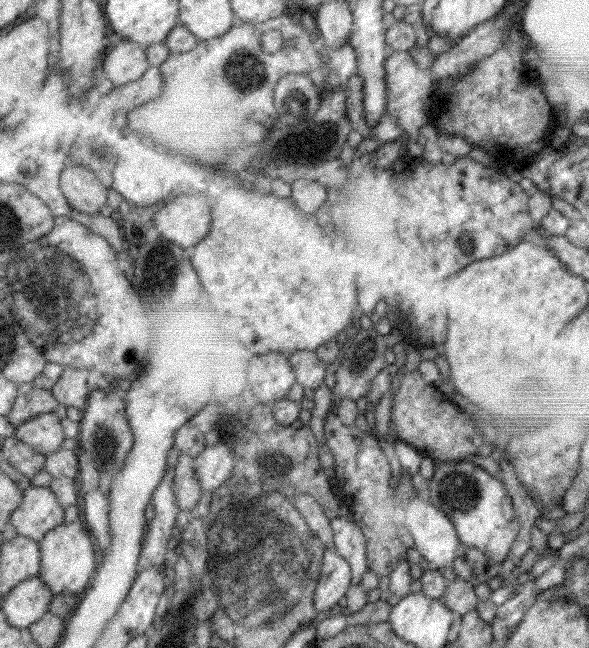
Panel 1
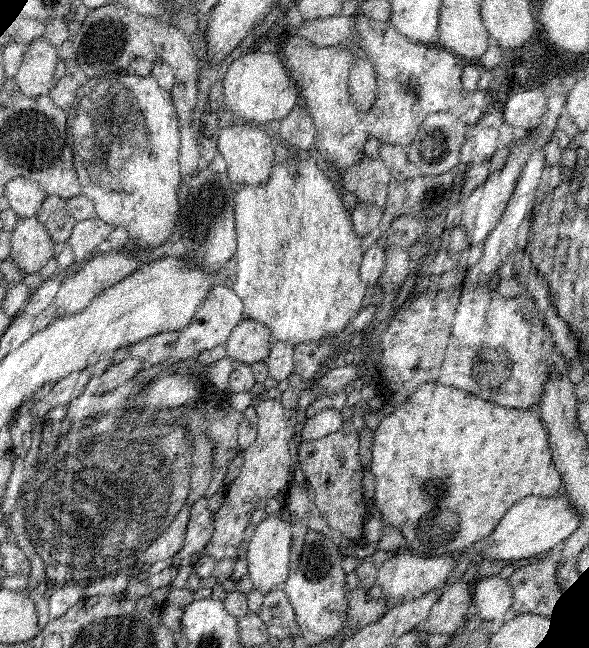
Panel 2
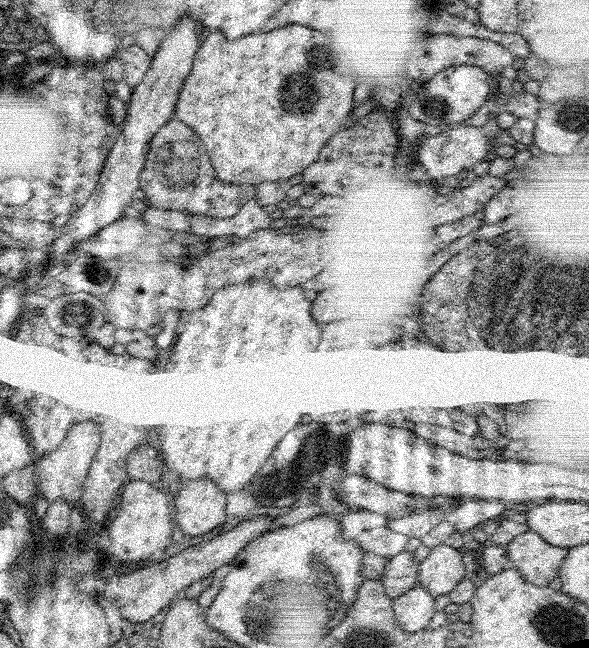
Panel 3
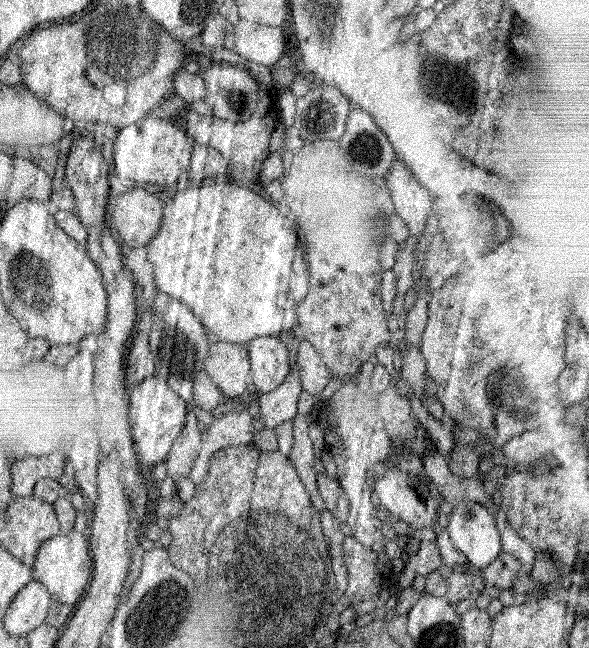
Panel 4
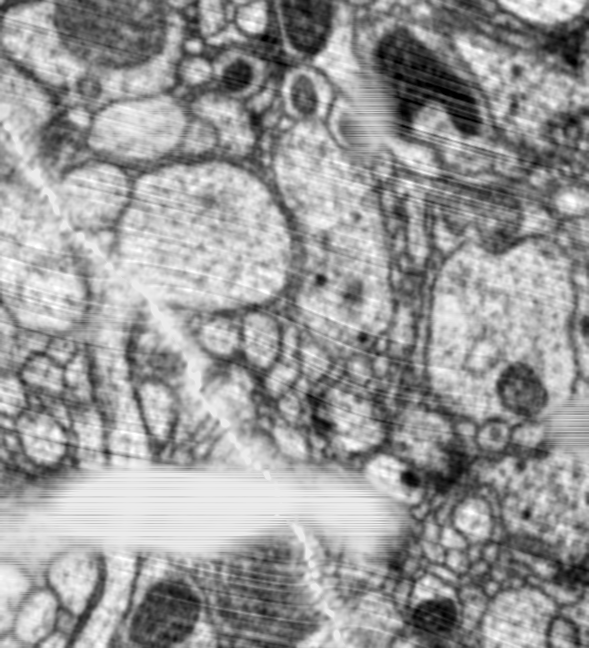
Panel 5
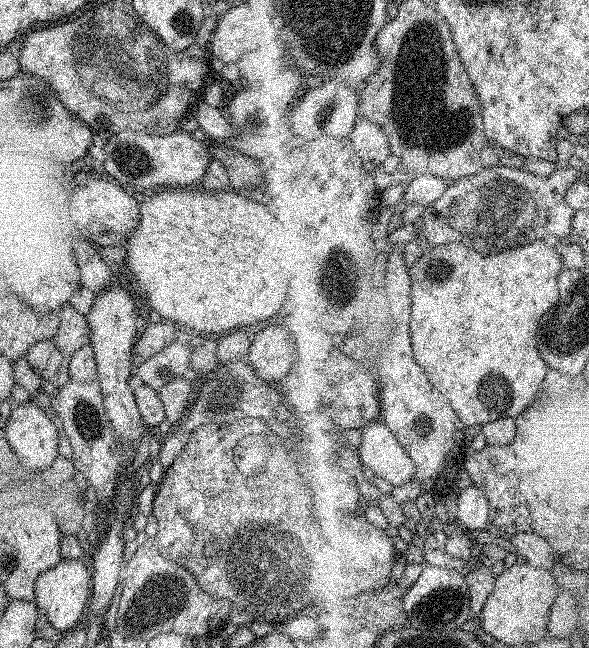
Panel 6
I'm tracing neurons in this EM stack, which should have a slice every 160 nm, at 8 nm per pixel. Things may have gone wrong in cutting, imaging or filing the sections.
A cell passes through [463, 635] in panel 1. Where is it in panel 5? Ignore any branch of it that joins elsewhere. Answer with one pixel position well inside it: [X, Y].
[473, 599]

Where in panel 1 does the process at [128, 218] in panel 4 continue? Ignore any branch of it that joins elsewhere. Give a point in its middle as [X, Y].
[187, 221]

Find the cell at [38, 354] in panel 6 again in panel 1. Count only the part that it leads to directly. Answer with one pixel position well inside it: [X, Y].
[32, 402]

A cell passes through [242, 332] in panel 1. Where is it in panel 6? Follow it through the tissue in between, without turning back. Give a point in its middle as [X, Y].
[218, 259]

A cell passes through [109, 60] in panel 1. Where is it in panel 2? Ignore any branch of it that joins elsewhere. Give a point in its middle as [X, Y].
[319, 2]

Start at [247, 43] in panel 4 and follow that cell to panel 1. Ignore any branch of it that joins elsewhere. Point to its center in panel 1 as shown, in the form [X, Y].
[206, 9]

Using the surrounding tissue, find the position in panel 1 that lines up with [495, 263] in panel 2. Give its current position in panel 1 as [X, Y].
[414, 159]

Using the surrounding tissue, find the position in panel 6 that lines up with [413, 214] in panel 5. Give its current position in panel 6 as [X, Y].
[401, 216]

